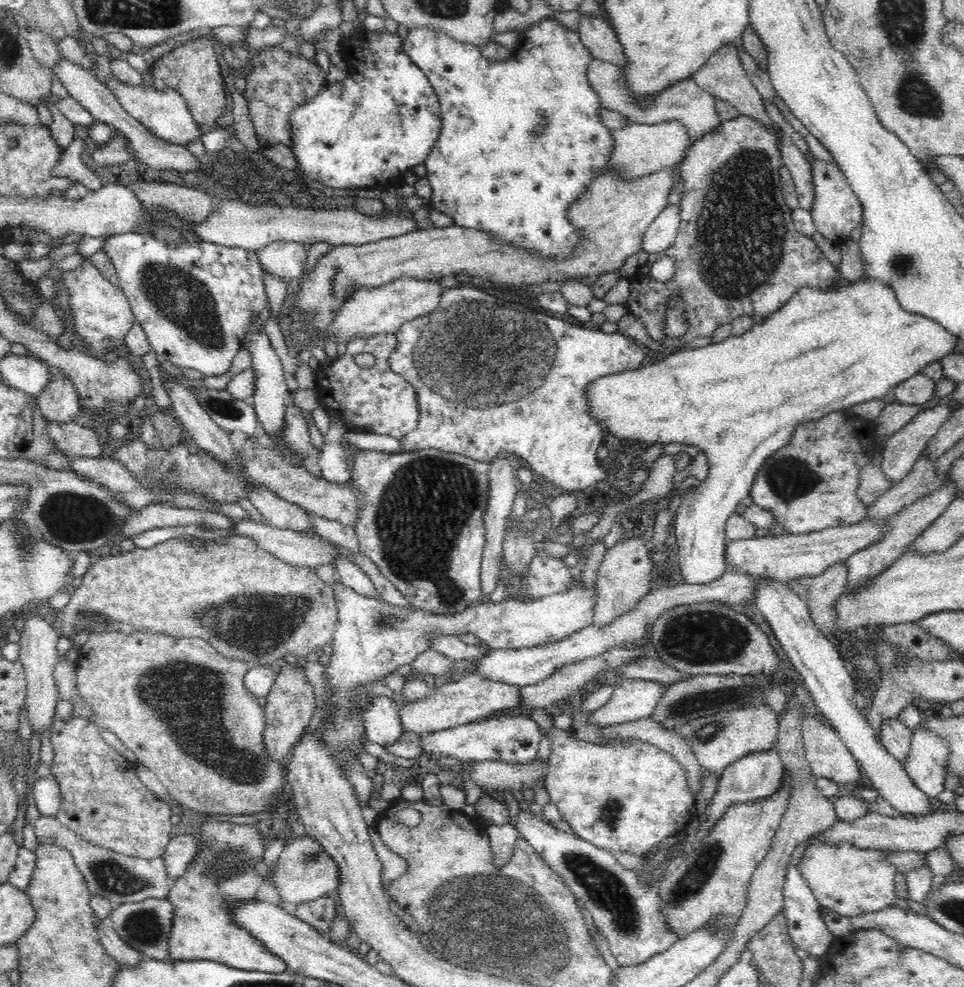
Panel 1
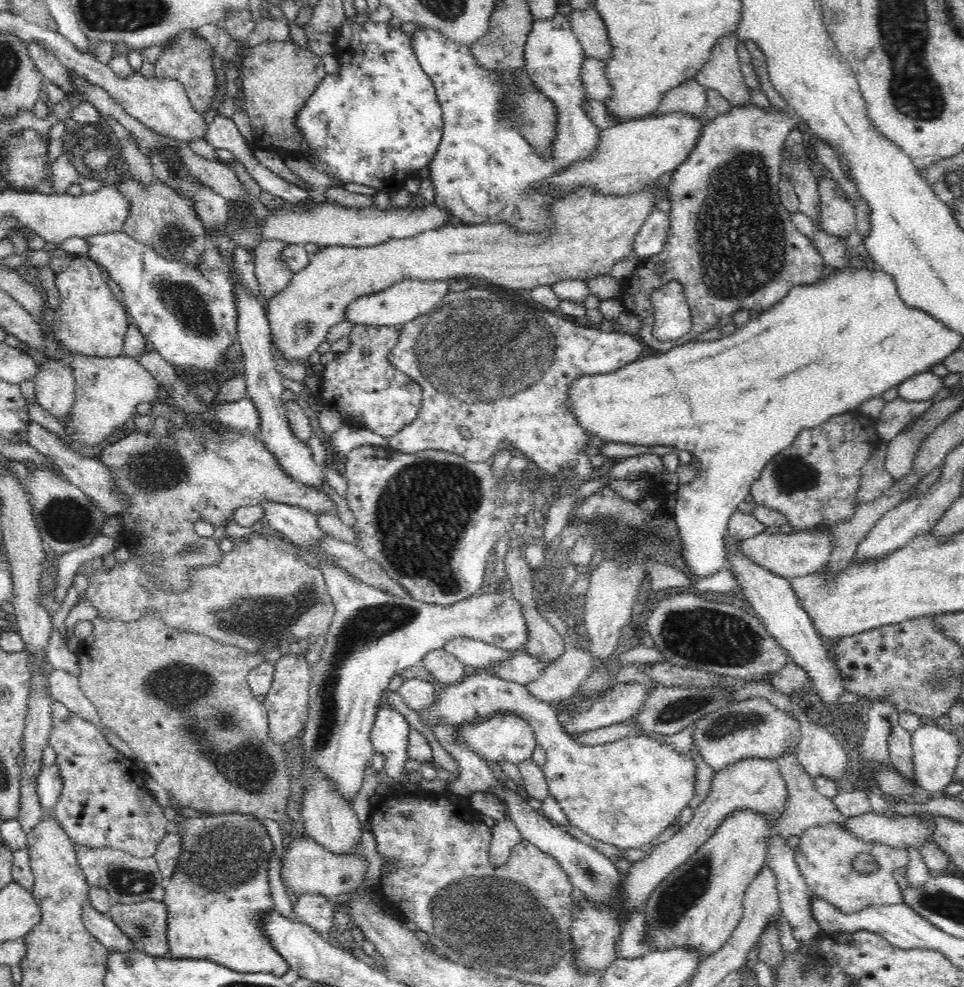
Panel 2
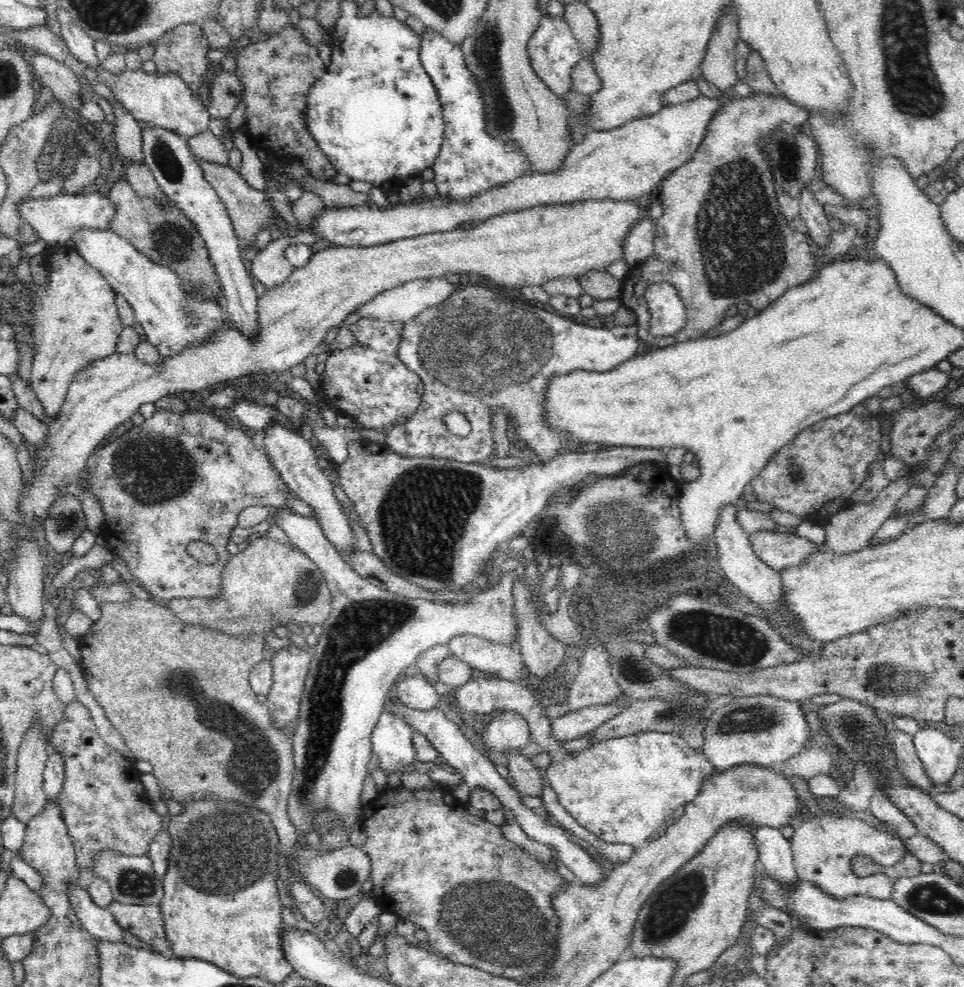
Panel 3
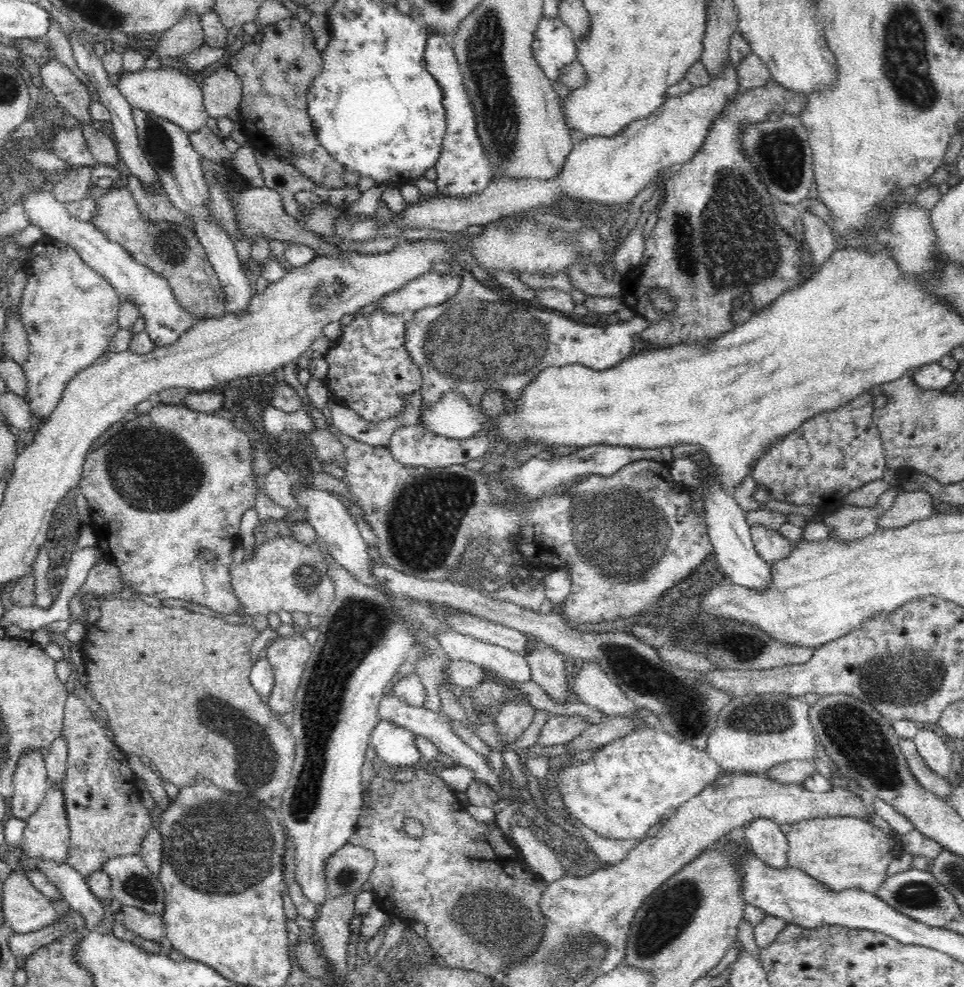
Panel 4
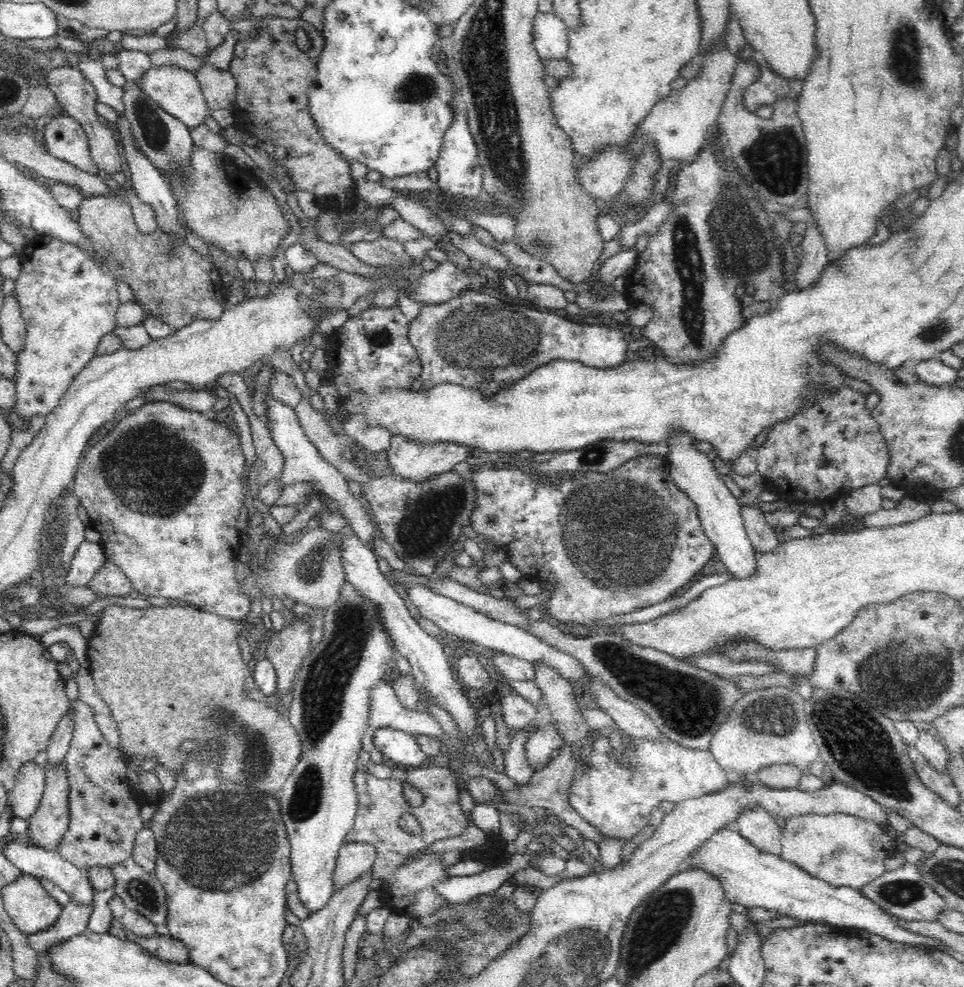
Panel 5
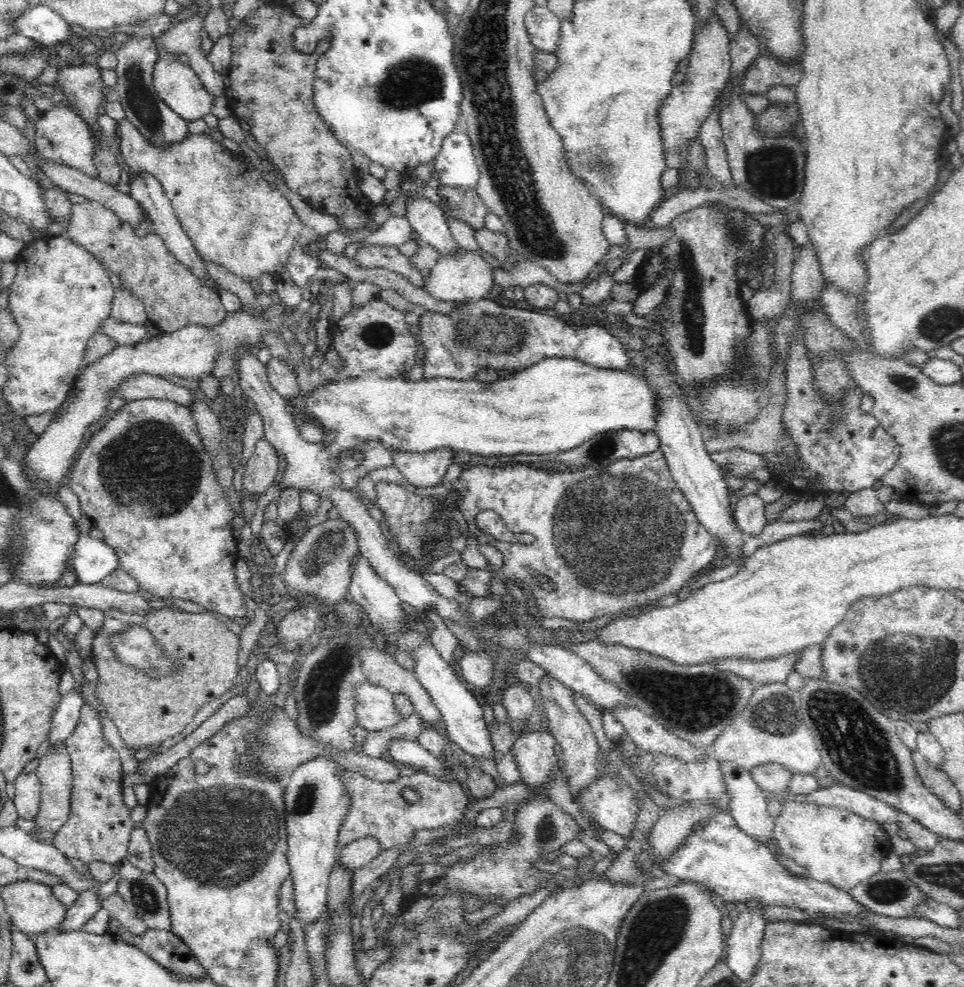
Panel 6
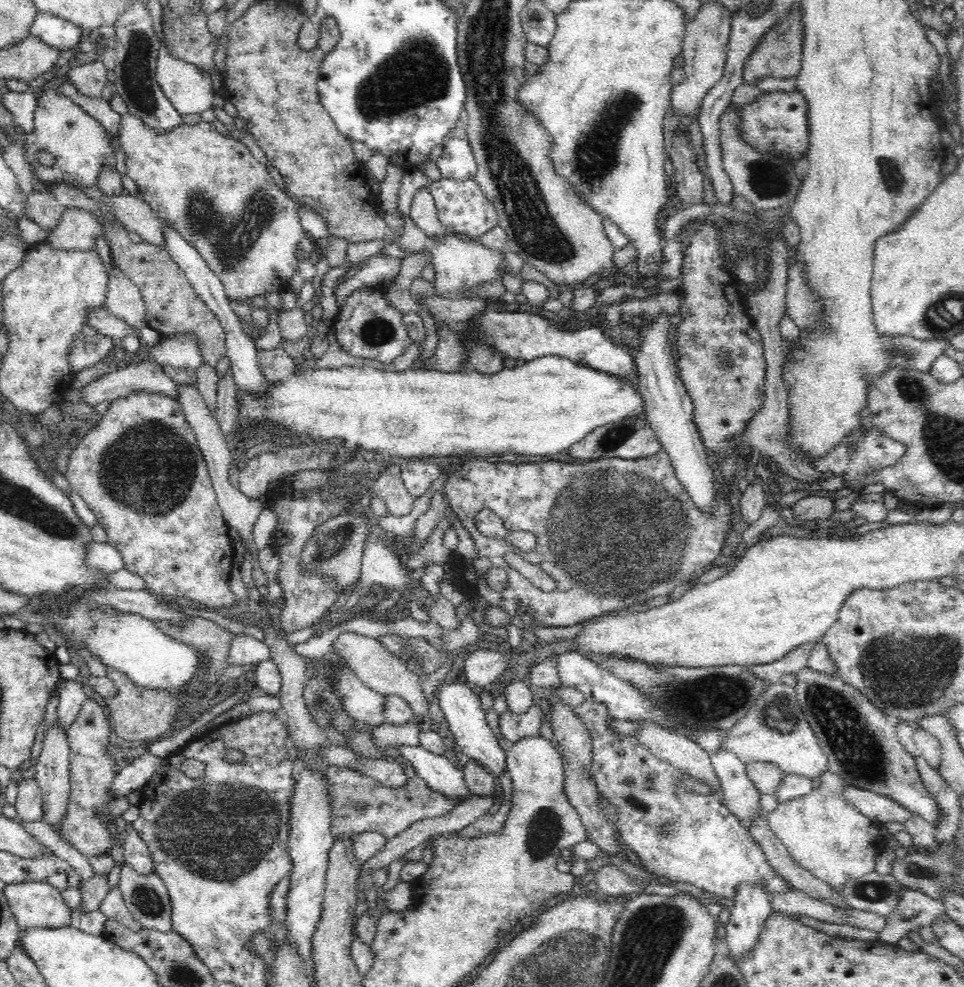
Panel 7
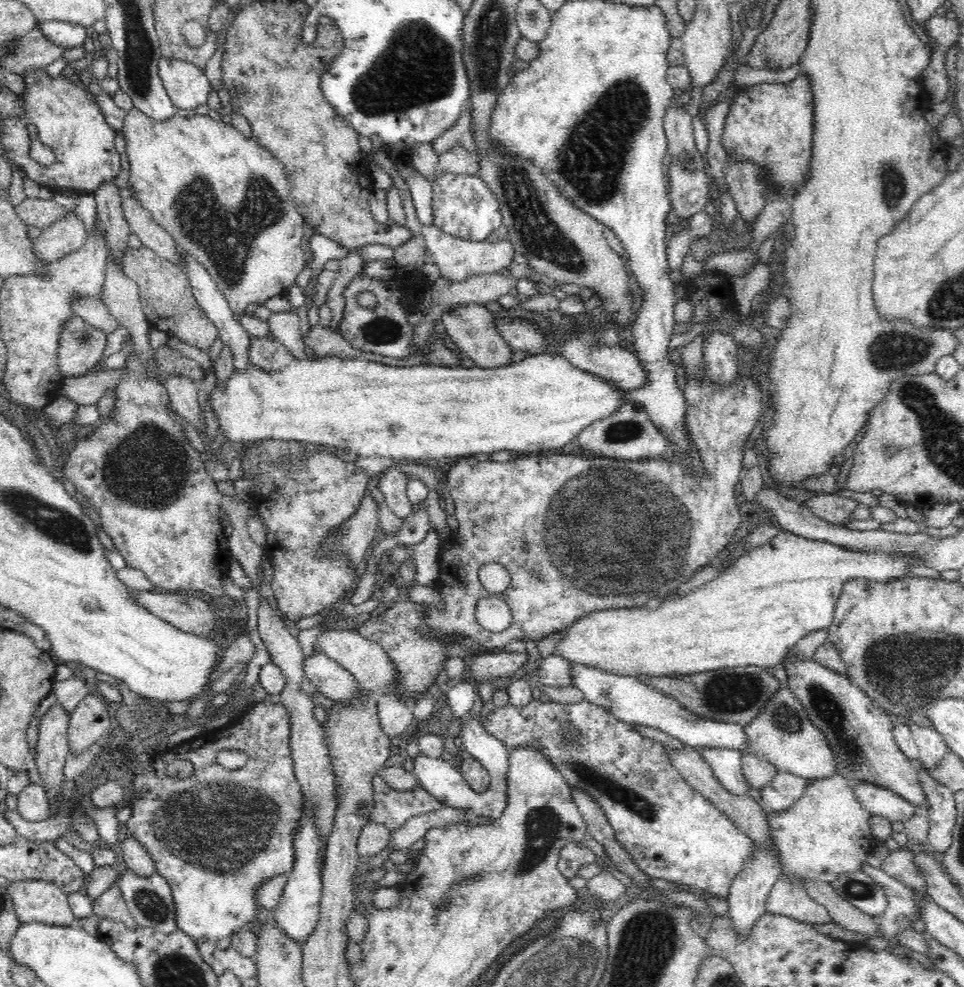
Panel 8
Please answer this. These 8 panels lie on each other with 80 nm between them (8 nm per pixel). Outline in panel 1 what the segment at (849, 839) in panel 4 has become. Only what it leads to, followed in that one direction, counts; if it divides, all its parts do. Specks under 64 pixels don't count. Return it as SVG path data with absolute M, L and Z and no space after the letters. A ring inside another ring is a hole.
M814 834L806 843L806 850L804 850L804 856L800 858L798 868L817 901L824 908L833 909L834 912L845 917L852 917L876 912L892 904L898 904L900 908L908 906L908 899L902 900L896 896L897 870L893 864L883 859L883 851L858 848L849 842L828 846L817 840L817 834Z

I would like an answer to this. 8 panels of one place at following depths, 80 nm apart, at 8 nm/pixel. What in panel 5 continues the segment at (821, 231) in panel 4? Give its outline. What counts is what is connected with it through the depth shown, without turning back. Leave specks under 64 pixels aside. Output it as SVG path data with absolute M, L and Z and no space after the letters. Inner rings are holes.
M808 224L805 231L803 238L799 240L804 248L804 256L795 274L795 281L792 284L794 289L810 287L819 279L823 268L829 263L826 240L818 225Z

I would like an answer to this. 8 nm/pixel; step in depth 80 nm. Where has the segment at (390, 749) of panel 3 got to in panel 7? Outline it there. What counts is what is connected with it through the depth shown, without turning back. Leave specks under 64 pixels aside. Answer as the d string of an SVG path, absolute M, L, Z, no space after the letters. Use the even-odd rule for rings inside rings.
M400 745L398 754L406 763L409 762L418 777L426 781L436 792L461 801L470 798L471 793L465 783L463 770L457 768L454 761L447 756L434 754L420 745Z

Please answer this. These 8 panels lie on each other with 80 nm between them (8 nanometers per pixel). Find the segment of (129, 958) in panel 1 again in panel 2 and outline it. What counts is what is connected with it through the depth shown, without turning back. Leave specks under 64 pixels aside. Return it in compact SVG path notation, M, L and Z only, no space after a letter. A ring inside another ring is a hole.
M88 900L82 908L82 919L84 919L84 925L86 925L88 932L104 945L106 950L128 952L128 950L137 948L136 944L120 931L110 914L102 914L94 910Z

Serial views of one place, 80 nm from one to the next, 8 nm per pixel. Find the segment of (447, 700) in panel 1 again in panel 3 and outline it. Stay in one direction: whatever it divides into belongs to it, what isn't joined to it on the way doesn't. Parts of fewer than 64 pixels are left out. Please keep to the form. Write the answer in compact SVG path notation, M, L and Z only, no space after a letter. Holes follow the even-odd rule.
M478 673L474 680L460 686L456 690L456 707L462 712L480 719L483 715L491 714L499 710L514 712L522 715L531 728L531 739L540 751L547 752L551 764L546 769L546 776L550 786L558 795L562 805L572 818L595 834L600 840L608 844L643 845L658 833L659 828L670 816L681 807L692 803L702 788L702 782L718 772L712 766L703 751L692 749L683 737L675 732L640 732L622 738L612 738L604 742L593 744L590 748L581 751L570 751L564 747L564 742L555 738L552 733L553 719L544 711L547 701L536 695L529 684L510 682L489 675L481 678Z

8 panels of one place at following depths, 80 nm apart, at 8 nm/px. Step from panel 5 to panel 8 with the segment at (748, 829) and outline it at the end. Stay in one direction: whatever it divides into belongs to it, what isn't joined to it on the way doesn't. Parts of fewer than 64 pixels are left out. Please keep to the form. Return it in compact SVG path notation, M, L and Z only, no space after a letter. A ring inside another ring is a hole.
M712 747L698 748L698 751L712 767L712 773L716 775L718 784L722 784L722 787L734 797L749 797L751 787L742 772L742 754L738 749Z

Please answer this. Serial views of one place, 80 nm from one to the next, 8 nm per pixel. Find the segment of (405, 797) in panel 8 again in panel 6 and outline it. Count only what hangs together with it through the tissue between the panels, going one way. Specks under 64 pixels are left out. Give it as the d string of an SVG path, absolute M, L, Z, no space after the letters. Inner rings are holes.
M343 770L341 772L341 777L342 780L345 781L346 792L349 793L350 801L352 801L353 804L350 804L350 812L346 814L346 818L344 818L344 824L342 824L342 829L340 830L340 833L338 835L338 847L346 846L349 842L352 842L357 838L364 838L368 836L373 836L379 842L379 852L384 852L384 850L388 850L388 848L394 848L394 846L406 846L406 844L408 844L408 842L410 842L410 840L414 838L416 830L430 830L430 828L436 830L436 828L444 828L444 826L456 826L456 824L460 824L460 822L462 822L462 812L464 812L464 810L466 810L466 808L470 804L470 795L468 794L468 791L465 789L462 783L458 782L455 777L452 777L451 779L446 779L446 777L434 777L432 776L432 774L428 774L426 773L426 771L422 770L416 770L416 773L411 776L401 776L399 779L387 783L378 782L377 780L364 776L361 772L354 772L348 770ZM406 787L414 789L414 791L416 791L420 795L421 798L418 803L409 804L406 800L404 800L402 796L402 790Z

